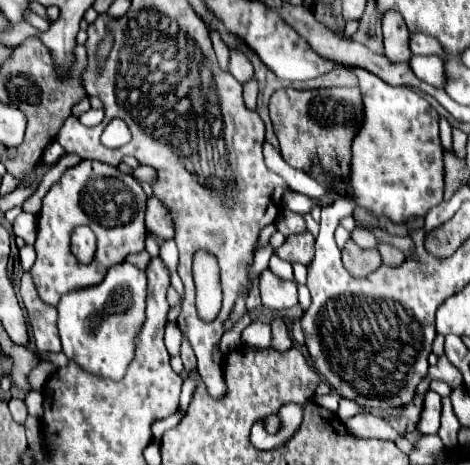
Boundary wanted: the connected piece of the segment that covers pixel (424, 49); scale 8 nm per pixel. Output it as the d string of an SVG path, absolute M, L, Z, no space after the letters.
M412 33L410 35L410 51L412 55L436 55L444 63L448 61L448 55L440 43L436 43L434 37L422 35L422 33Z

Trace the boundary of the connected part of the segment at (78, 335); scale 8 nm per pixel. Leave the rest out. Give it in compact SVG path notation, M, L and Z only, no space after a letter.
M128 261L112 267L104 283L88 287L88 291L72 291L72 295L64 295L64 299L60 299L58 305L58 329L66 357L76 361L84 371L92 375L98 375L106 381L120 381L130 361L134 359L136 337L146 317L144 309L146 309L146 273Z

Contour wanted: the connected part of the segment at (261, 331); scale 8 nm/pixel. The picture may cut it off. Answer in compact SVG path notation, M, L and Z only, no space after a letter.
M260 321L248 325L242 333L242 341L244 341L244 345L248 345L252 349L272 349L270 325L260 323Z

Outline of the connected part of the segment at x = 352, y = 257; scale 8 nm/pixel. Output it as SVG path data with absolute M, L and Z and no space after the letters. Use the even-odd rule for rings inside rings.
M351 238L341 250L341 254L342 263L352 277L366 277L372 271L376 271L376 267L382 265L382 259L380 259L377 249L368 252L362 251Z

